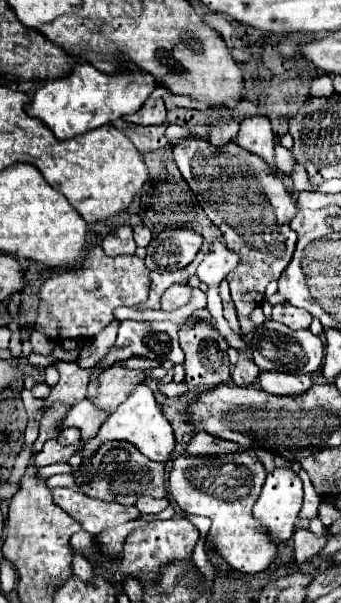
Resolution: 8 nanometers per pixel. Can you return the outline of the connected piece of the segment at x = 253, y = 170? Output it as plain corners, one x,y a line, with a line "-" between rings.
186,138
174,146
174,162
196,194
206,216
220,228
226,246
240,256
240,264
226,276
226,280
236,306
240,336
246,338
256,328
250,320
250,312
260,306
268,282
280,278
296,248
296,232
288,228
292,216
298,214
294,192
286,188
284,180
278,178
260,156
244,152
244,148
234,142
216,148
208,140

